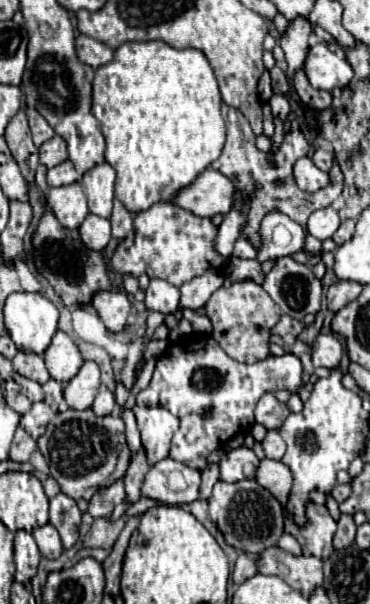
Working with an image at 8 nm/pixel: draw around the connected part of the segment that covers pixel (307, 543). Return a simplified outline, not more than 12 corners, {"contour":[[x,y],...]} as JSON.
{"contour":[[309,503],[305,523],[285,511],[285,533],[305,555],[333,553],[335,519],[325,505]]}

